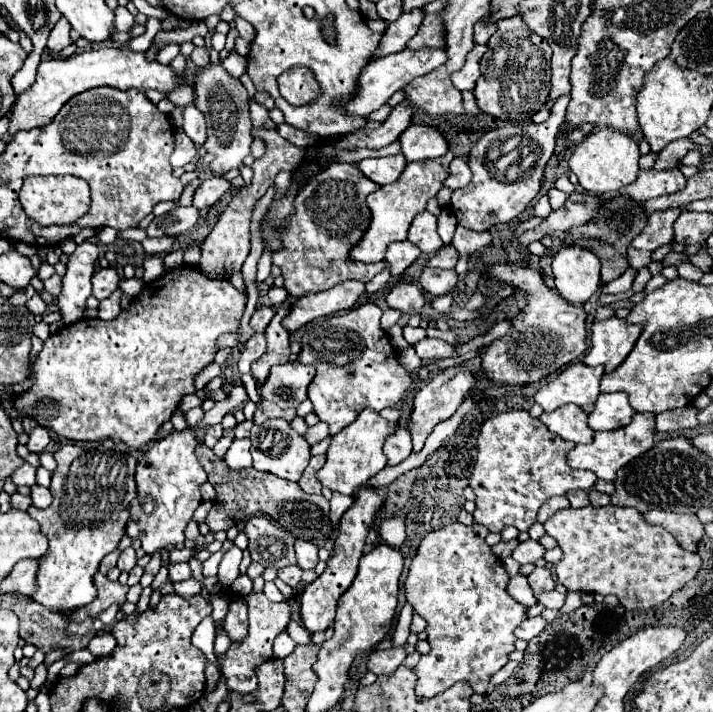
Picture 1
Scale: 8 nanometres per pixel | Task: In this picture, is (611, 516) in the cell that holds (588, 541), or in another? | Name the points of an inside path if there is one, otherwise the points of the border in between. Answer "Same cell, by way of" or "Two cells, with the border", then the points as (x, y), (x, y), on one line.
Same cell, by way of (593, 538), (603, 518)

